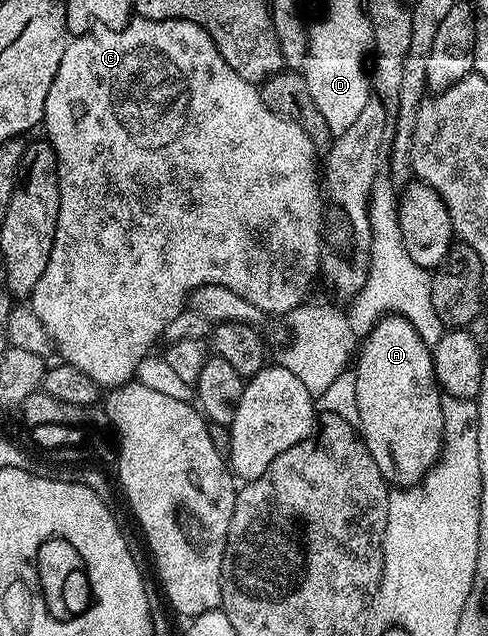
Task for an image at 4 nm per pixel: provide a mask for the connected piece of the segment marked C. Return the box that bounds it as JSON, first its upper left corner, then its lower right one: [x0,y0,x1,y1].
[29,18,324,389]

